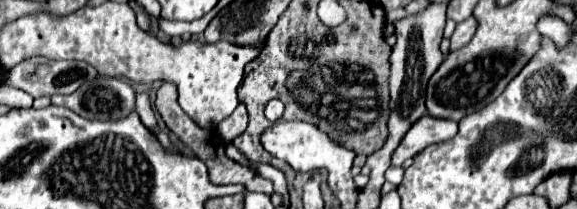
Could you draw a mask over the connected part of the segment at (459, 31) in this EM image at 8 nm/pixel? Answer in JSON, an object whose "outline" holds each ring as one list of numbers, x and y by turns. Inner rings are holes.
{"outline":[[469,17,463,23,457,23,457,29,455,29,453,37,451,37,451,51,465,47,471,41,475,31,477,31,477,19,475,17]]}

